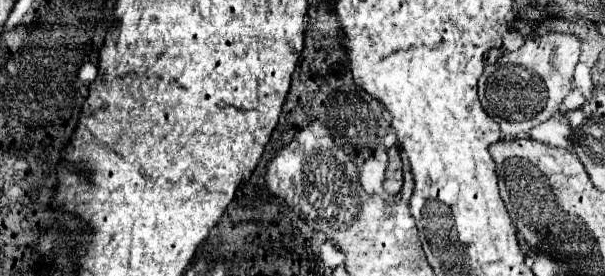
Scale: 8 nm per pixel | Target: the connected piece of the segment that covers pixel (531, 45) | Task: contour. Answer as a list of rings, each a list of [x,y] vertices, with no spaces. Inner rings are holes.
[[[547,33],[537,35],[533,39],[525,39],[525,43],[517,51],[509,51],[495,65],[487,65],[485,73],[479,79],[479,101],[487,115],[491,115],[499,125],[503,137],[517,137],[521,133],[531,131],[539,123],[547,121],[555,111],[559,111],[565,95],[571,91],[573,69],[581,55],[581,39],[573,33]]]

